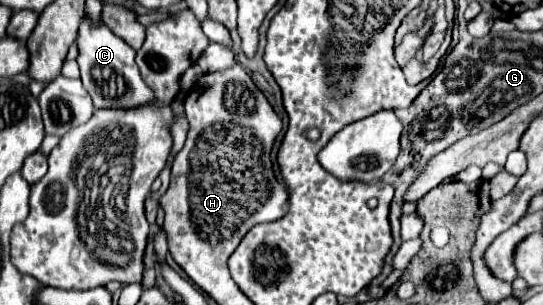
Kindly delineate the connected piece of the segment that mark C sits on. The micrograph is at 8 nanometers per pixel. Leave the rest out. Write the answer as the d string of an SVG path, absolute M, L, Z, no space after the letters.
M89 17L81 19L79 35L75 41L79 49L79 69L83 77L83 87L89 91L93 105L101 107L139 107L141 103L155 101L153 91L143 83L137 63L135 63L135 49L127 45L119 35L115 35L103 21L93 23Z

